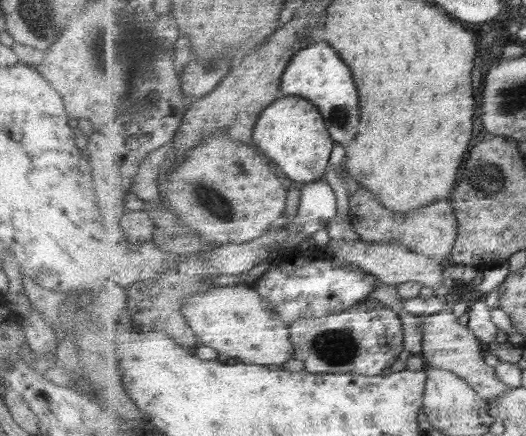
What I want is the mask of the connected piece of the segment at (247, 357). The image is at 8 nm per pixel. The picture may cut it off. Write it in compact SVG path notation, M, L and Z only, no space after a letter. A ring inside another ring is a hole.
M246 283L218 286L204 294L194 294L186 298L184 311L194 330L198 330L202 344L214 348L226 358L232 357L246 364L282 367L296 356L289 323L284 322L278 305L266 299L254 286Z

